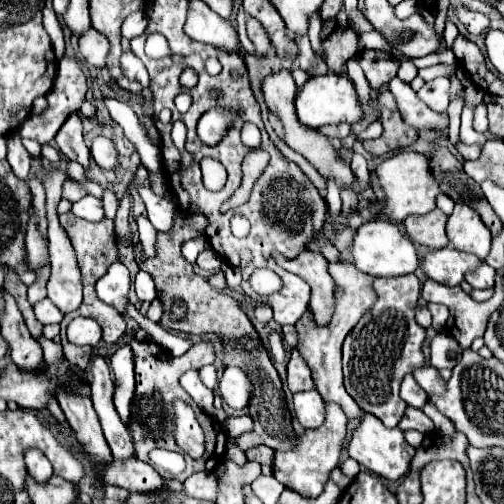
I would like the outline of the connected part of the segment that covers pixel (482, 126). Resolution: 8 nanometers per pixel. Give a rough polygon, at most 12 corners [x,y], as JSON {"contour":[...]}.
{"contour":[[483,103],[475,109],[473,129],[487,131],[487,109]]}

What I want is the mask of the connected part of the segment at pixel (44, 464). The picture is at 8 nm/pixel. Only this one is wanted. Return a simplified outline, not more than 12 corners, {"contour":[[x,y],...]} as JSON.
{"contour":[[39,451],[25,453],[29,475],[47,483],[53,475],[49,459]]}

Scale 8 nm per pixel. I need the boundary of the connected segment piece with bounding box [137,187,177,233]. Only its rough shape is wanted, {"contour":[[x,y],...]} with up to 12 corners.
{"contour":[[137,187],[157,231],[173,229],[175,205],[151,189]]}

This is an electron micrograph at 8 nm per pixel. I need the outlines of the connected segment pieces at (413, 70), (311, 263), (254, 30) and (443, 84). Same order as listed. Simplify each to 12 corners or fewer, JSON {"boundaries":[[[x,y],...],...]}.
{"boundaries":[[[403,61],[397,77],[405,83],[417,77],[417,67]],[[313,251],[276,263],[303,277],[311,287],[311,311],[317,325],[333,315],[335,281],[327,259]],[[247,17],[247,35],[261,55],[269,51],[269,37],[261,23]],[[447,77],[427,81],[419,93],[433,111],[447,111]]]}

